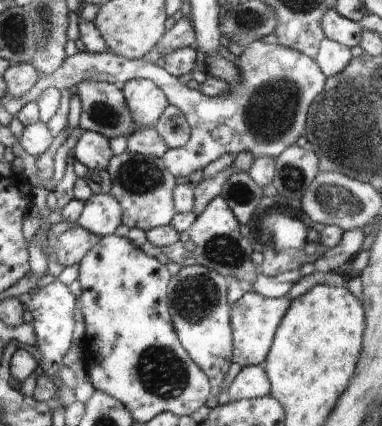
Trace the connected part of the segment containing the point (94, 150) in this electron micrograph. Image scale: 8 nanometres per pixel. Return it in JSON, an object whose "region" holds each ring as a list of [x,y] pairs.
{"region":[[[83,131],[71,152],[71,159],[89,169],[107,170],[113,157],[109,139],[103,134]]]}

